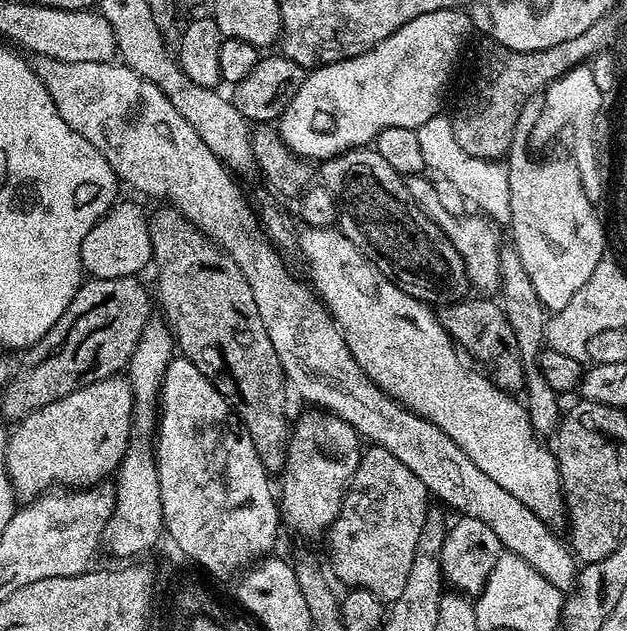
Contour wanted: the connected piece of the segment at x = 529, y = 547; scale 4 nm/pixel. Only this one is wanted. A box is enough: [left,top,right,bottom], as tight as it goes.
[32,55,580,592]

